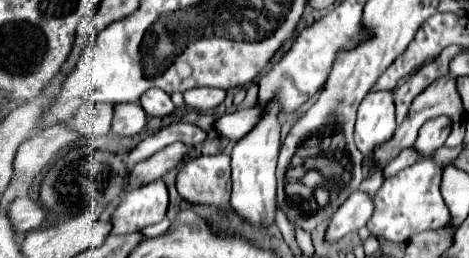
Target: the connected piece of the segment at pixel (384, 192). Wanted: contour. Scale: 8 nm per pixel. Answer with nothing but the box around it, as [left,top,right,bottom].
[366,159,450,241]

